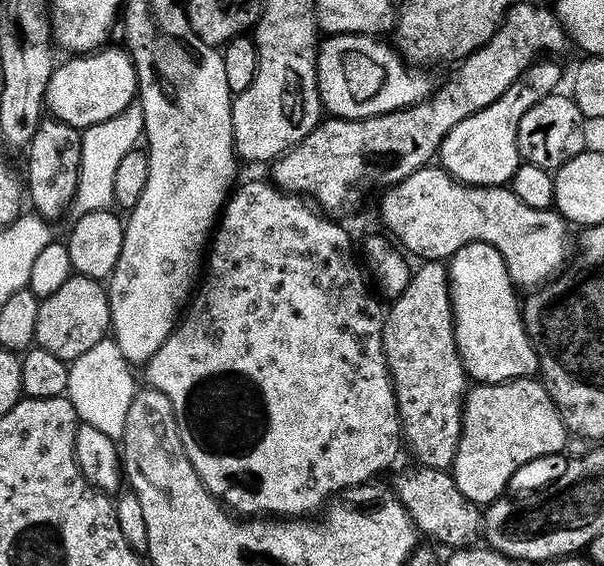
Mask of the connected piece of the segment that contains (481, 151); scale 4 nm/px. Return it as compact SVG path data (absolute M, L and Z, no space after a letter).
M535 60L533 65L529 65L514 80L508 91L504 91L504 95L496 99L496 103L488 103L488 107L460 119L460 123L456 123L452 131L448 131L438 148L436 157L441 168L466 185L505 186L520 163L518 127L524 111L528 111L528 107L540 103L540 99L550 96L559 88L558 80L562 77L562 69L554 61L557 60Z

